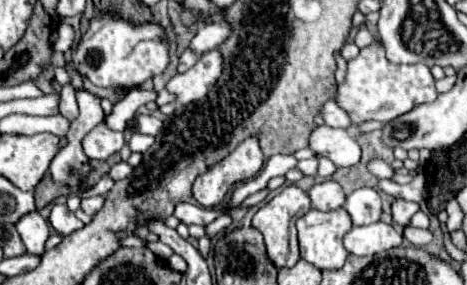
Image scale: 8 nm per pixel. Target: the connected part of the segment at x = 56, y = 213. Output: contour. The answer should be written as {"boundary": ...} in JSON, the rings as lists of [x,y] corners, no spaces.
{"boundary":[[[53,204],[51,216],[49,216],[49,224],[51,224],[61,236],[69,236],[71,232],[75,232],[75,230],[79,230],[79,228],[85,226],[65,204]]]}

